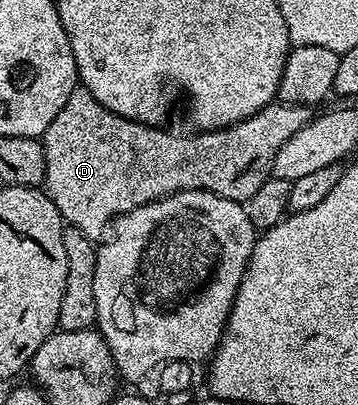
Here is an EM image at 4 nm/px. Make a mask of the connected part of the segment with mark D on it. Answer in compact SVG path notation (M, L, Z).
M77 85L74 93L70 93L70 101L62 105L62 113L50 121L42 136L46 157L42 187L54 201L65 224L82 229L82 233L93 241L99 240L119 215L179 191L209 191L243 204L255 193L258 185L262 185L262 181L269 179L278 149L282 149L282 145L286 145L286 141L290 141L290 137L294 137L294 133L298 133L298 129L302 129L313 115L313 108L273 101L250 118L229 127L192 133L196 135L175 135L172 131L164 131L163 126L151 127L118 117L118 113L110 113L110 109L106 109L106 105L97 101L83 85Z

